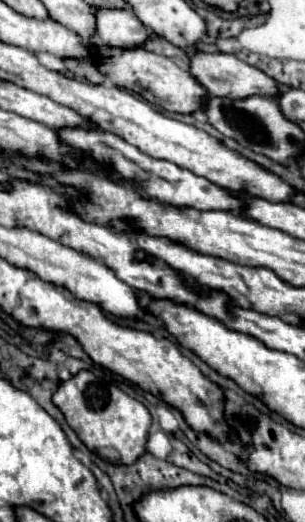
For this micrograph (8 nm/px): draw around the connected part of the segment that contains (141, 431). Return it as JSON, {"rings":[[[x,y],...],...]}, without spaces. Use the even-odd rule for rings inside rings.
{"rings":[[[81,371],[61,383],[53,395],[53,403],[65,415],[69,427],[79,435],[85,447],[112,463],[131,465],[145,453],[151,415],[147,407],[115,385],[101,383],[91,371]]]}

